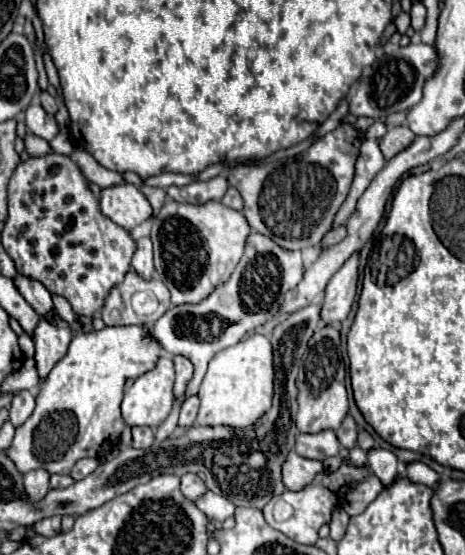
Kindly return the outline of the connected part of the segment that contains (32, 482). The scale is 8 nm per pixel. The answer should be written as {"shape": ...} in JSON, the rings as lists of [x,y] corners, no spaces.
{"shape":[[[37,469],[37,471],[25,473],[25,491],[27,491],[29,499],[39,501],[39,499],[43,499],[47,495],[49,477],[51,477],[51,473],[45,471],[45,469]]]}

